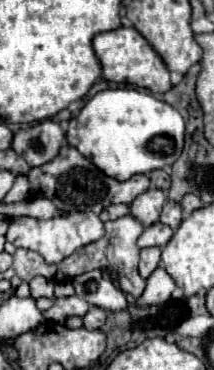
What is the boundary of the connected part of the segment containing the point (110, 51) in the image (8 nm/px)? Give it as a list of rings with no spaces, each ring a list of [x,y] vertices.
[[[121,26],[117,30],[95,34],[93,50],[95,50],[95,56],[101,64],[101,76],[107,82],[147,88],[153,94],[163,94],[171,88],[167,66],[163,64],[163,60],[155,54],[155,50],[147,44],[147,40],[135,28]]]

